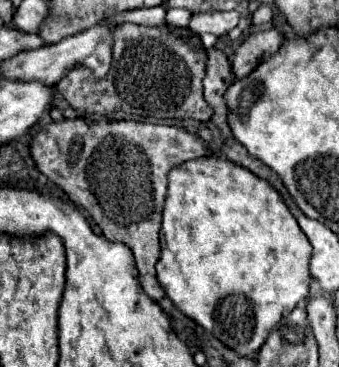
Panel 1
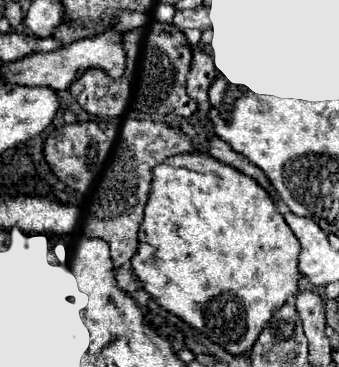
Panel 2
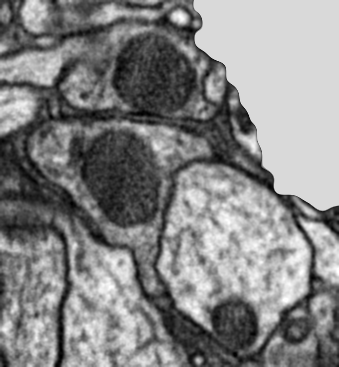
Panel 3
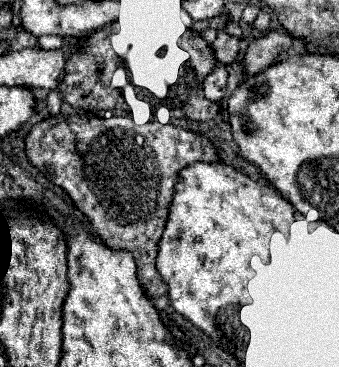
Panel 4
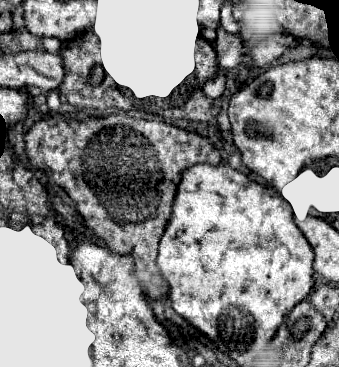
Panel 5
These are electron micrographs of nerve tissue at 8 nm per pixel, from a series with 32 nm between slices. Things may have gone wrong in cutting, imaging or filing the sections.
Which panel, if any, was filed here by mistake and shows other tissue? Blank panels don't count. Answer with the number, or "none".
none

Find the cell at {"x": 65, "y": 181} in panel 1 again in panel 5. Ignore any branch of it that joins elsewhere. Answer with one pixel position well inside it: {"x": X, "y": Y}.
{"x": 122, "y": 173}

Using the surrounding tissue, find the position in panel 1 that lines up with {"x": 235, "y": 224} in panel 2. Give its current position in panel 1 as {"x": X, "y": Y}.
{"x": 248, "y": 227}

